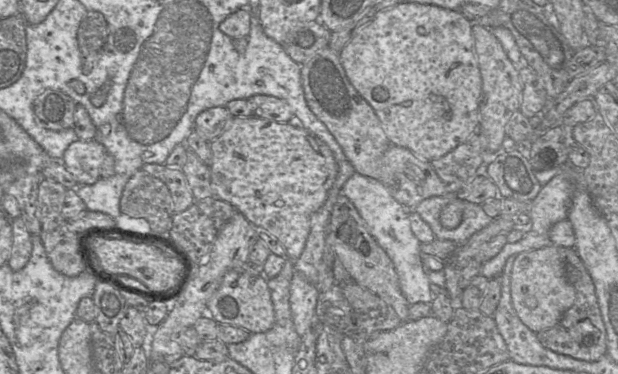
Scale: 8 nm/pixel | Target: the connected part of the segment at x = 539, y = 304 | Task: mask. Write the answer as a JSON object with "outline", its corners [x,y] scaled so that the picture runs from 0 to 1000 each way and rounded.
{"outline":[[[895,652],[850,671],[832,690],[827,727],[827,799],[841,856],[862,888],[898,872],[929,813],[930,770],[919,746],[906,663]]]}

